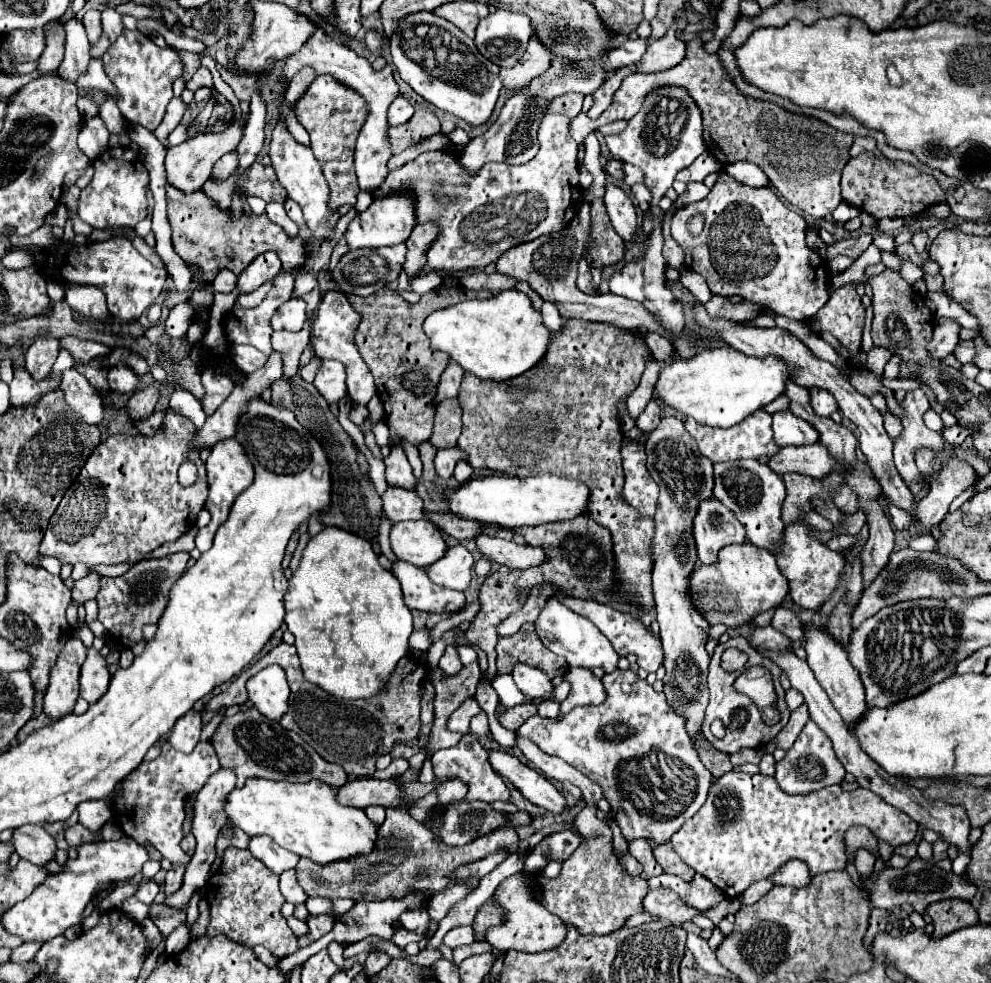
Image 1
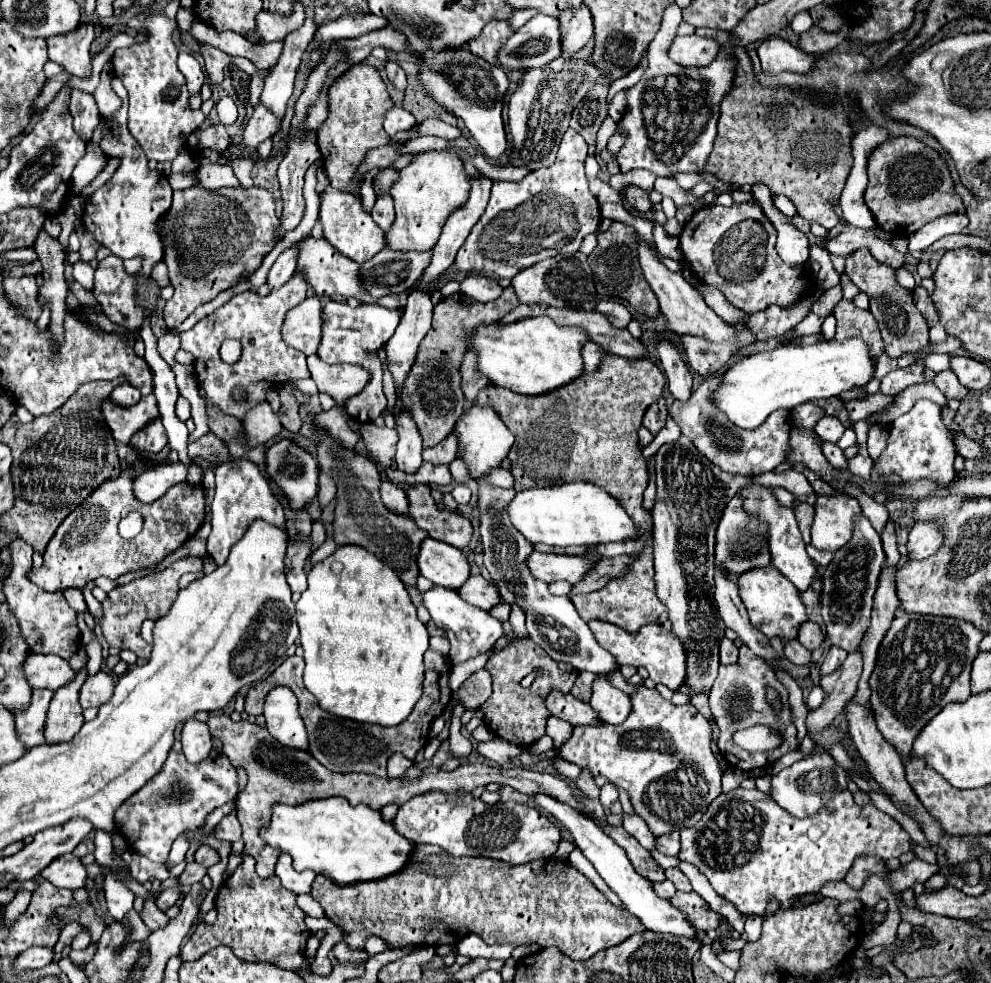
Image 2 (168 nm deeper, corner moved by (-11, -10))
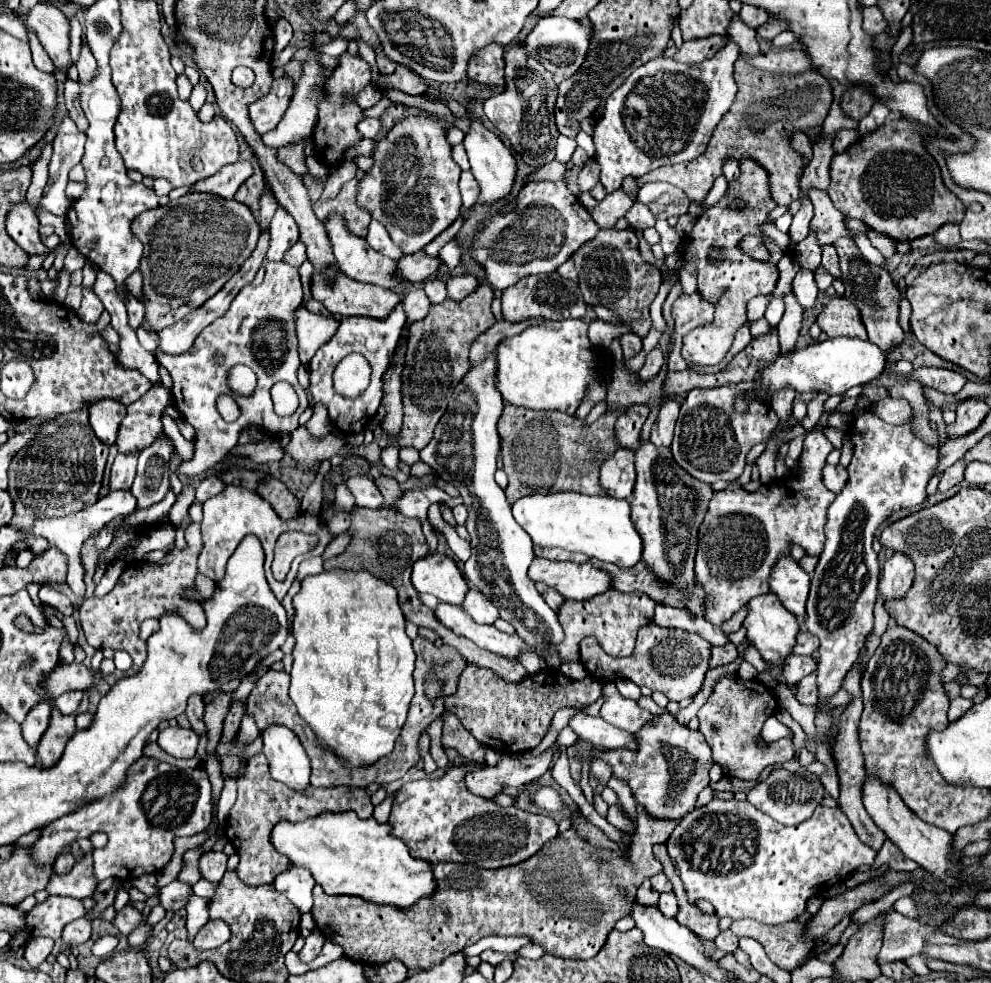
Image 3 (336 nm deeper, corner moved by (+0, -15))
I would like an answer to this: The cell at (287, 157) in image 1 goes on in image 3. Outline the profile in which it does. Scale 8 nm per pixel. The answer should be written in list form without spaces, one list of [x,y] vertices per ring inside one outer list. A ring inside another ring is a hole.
[[[331,214],[325,220],[325,228],[327,228],[327,236],[331,240],[333,246],[333,256],[337,260],[337,266],[341,268],[343,274],[347,274],[353,280],[359,282],[367,282],[367,284],[379,284],[383,288],[397,288],[397,280],[395,280],[395,262],[387,256],[381,256],[377,250],[373,250],[365,238],[353,236],[353,232],[349,232],[349,226],[345,224],[345,218],[341,214]]]

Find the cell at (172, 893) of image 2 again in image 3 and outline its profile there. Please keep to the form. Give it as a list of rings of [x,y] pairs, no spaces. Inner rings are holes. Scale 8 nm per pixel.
[[[171,882],[167,884],[165,888],[161,888],[159,892],[159,904],[165,908],[165,910],[181,910],[185,908],[185,902],[187,902],[187,896],[191,894],[191,886],[187,884],[181,884],[181,882]]]

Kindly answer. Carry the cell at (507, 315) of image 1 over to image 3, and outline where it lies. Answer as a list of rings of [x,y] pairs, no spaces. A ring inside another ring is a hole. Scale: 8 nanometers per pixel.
[[[545,320],[541,326],[531,326],[521,334],[499,342],[495,348],[495,360],[495,384],[505,402],[529,410],[561,410],[567,414],[577,412],[585,388],[589,380],[597,374],[599,366],[599,354],[587,338],[587,324],[583,320]]]

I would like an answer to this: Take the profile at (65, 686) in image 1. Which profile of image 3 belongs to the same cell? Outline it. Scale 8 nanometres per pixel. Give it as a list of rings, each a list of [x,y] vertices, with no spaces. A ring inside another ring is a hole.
[[[53,708],[49,728],[45,730],[45,736],[37,746],[37,760],[41,766],[47,768],[61,758],[67,740],[73,736],[73,730],[75,730],[75,716],[61,716],[61,712]]]

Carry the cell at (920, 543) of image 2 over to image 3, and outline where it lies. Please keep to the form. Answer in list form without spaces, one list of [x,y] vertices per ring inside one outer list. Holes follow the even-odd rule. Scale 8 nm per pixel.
[[[895,552],[883,564],[883,576],[879,580],[879,592],[883,600],[901,598],[909,590],[913,576],[915,576],[915,568],[909,556],[905,556],[903,552]]]

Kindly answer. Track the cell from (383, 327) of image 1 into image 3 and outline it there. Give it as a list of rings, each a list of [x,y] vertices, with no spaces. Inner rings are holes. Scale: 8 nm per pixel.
[[[481,284],[467,300],[453,302],[447,298],[441,304],[433,304],[429,314],[411,324],[411,338],[407,344],[407,362],[403,370],[403,430],[399,434],[401,446],[425,448],[431,438],[437,422],[445,414],[445,408],[451,400],[453,388],[469,372],[469,344],[475,336],[485,332],[495,324],[491,312],[493,288]]]

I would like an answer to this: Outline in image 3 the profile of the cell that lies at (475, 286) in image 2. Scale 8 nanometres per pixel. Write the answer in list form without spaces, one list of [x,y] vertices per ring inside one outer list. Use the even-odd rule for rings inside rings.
[[[467,274],[449,276],[449,280],[447,280],[447,296],[451,300],[463,300],[471,292],[477,290],[477,284],[479,284],[479,280],[475,276],[467,276]]]

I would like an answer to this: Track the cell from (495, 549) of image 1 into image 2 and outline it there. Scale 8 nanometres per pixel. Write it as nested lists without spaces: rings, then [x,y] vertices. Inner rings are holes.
[[[538,553],[528,557],[528,567],[532,575],[540,581],[568,581],[572,585],[580,583],[594,567],[592,557],[584,555],[558,555],[558,553]]]

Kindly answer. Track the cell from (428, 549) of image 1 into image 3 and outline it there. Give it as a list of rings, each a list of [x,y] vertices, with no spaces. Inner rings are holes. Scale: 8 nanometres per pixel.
[[[439,552],[417,560],[413,564],[411,580],[413,580],[413,586],[417,588],[417,592],[433,594],[441,602],[457,604],[457,606],[463,602],[463,598],[469,590],[455,560],[451,556],[439,554]]]

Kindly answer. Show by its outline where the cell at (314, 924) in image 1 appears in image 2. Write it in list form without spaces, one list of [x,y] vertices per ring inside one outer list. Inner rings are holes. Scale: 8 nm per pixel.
[[[344,941],[336,943],[332,953],[334,953],[334,963],[338,963],[338,965],[362,965],[368,961],[366,951],[358,951],[358,949],[352,951]]]

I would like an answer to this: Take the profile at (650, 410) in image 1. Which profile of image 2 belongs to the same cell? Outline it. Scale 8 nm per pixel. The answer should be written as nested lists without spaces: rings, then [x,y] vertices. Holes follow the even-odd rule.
[[[660,397],[658,401],[654,401],[654,403],[646,409],[644,419],[642,419],[642,425],[644,425],[652,435],[656,435],[656,433],[664,427],[666,417],[668,417],[668,407],[666,407],[664,397]]]

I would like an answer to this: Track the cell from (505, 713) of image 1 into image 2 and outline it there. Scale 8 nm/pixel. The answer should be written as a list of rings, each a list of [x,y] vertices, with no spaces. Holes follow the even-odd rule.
[[[530,639],[514,641],[508,647],[504,647],[502,651],[494,653],[488,659],[484,669],[492,675],[492,695],[480,707],[480,711],[484,713],[484,723],[498,737],[502,737],[518,747],[532,745],[546,733],[546,721],[550,717],[550,711],[544,705],[546,695],[554,689],[558,689],[562,693],[570,693],[570,689],[574,687],[574,681],[576,681],[574,667],[568,667],[568,663],[556,663],[546,651],[536,647],[536,643],[530,643]],[[532,671],[540,671],[540,675],[534,679],[532,687],[524,689],[520,685],[520,681],[522,681],[522,677],[526,677]]]

